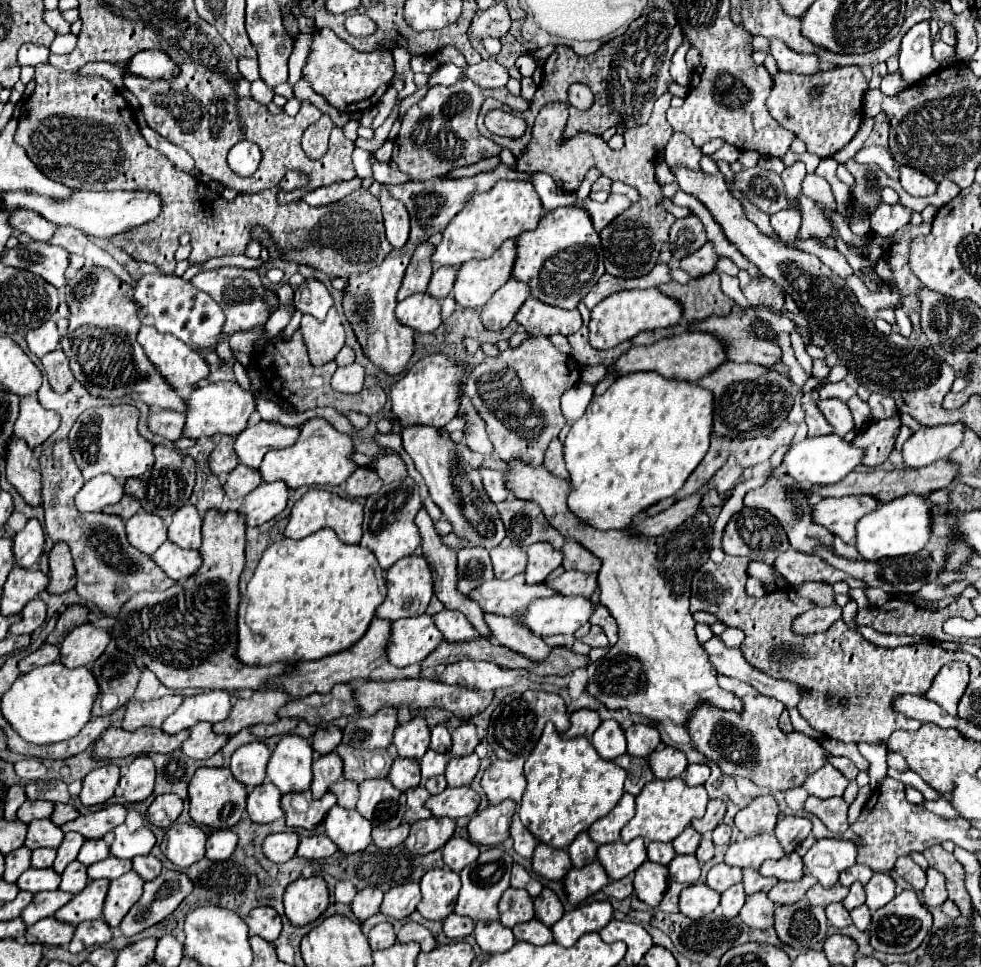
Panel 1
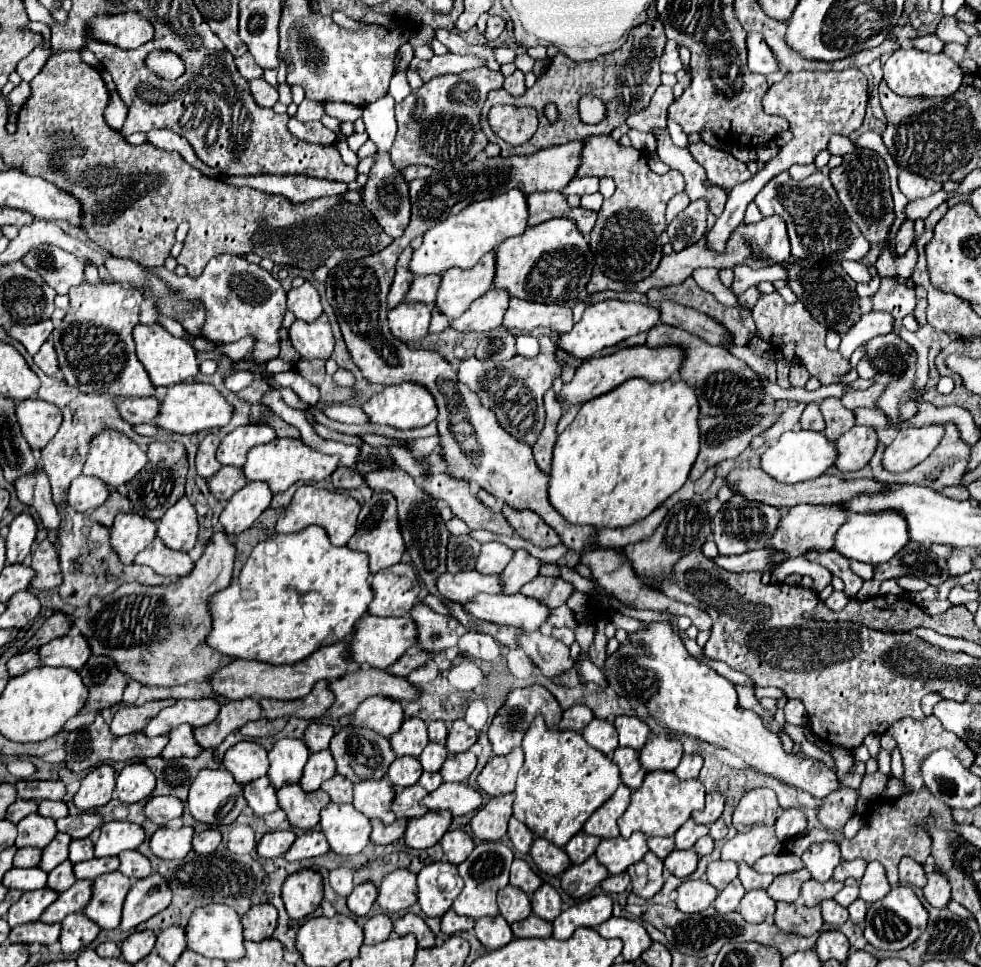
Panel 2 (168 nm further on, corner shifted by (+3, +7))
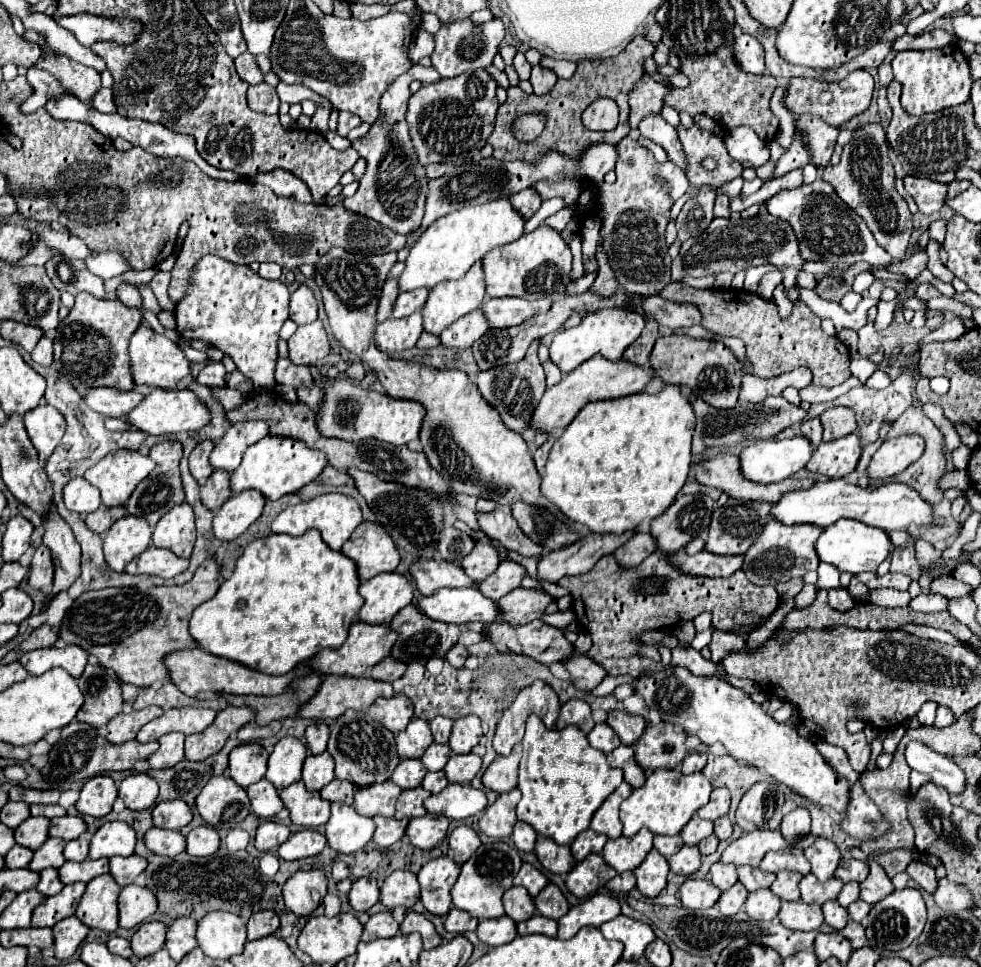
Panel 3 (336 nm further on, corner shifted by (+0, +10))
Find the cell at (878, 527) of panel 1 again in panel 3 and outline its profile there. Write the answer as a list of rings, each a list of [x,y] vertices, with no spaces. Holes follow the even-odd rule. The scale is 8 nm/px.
[[[839,519],[833,525],[825,527],[821,537],[817,539],[817,555],[821,561],[835,565],[839,571],[847,571],[857,575],[861,571],[875,571],[891,553],[891,539],[889,533],[871,525],[863,525],[861,521]]]

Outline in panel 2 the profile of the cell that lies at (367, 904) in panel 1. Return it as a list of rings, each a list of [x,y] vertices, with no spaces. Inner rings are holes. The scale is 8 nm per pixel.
[[[364,882],[356,886],[348,896],[348,908],[356,916],[366,916],[374,902],[376,902],[376,886],[372,882]]]

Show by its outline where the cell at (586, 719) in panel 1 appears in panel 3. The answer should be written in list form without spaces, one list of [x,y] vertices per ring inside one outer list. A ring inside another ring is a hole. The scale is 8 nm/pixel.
[[[569,699],[561,707],[557,729],[563,729],[567,725],[577,725],[581,731],[589,733],[593,729],[593,725],[595,725],[595,721],[591,719],[591,707],[581,699]]]

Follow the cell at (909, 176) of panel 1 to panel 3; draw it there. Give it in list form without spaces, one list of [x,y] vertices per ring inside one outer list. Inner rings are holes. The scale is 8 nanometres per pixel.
[[[907,175],[903,179],[903,183],[905,183],[905,191],[915,199],[921,213],[929,215],[929,213],[935,213],[941,209],[943,201],[945,201],[947,185],[931,181],[931,179],[913,177],[913,175]]]

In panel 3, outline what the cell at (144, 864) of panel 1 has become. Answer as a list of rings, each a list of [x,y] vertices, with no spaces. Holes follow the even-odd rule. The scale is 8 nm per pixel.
[[[139,855],[129,857],[111,857],[111,875],[117,879],[121,887],[135,881],[137,875],[141,875],[147,869],[147,861]]]

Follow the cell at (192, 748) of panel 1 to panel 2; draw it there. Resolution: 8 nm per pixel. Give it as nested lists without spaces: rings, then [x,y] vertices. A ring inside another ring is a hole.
[[[182,724],[174,730],[170,730],[168,734],[168,744],[162,750],[162,758],[164,760],[172,760],[172,758],[180,758],[180,756],[198,756],[202,752],[202,748],[196,744],[192,728],[188,724]]]

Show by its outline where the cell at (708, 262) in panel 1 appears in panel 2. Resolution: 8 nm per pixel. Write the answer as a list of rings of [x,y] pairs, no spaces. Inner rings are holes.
[[[848,68],[844,72],[798,72],[798,74],[786,74],[782,84],[770,86],[768,94],[764,96],[764,112],[782,116],[790,124],[790,132],[794,138],[780,148],[780,152],[766,162],[766,166],[754,174],[750,180],[734,186],[728,194],[726,210],[716,220],[714,228],[708,232],[708,246],[710,250],[722,254],[726,240],[730,238],[732,230],[742,222],[744,212],[748,204],[754,200],[754,196],[778,174],[790,170],[792,164],[812,164],[818,152],[822,152],[828,146],[828,140],[832,134],[850,136],[854,130],[862,126],[864,112],[868,102],[868,84],[866,76],[858,68]]]

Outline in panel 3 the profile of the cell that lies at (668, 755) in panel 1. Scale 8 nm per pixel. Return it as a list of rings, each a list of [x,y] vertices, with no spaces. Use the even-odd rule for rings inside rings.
[[[661,723],[657,727],[647,725],[641,739],[633,745],[635,761],[645,771],[675,769],[687,755],[685,739],[687,733],[671,723]]]

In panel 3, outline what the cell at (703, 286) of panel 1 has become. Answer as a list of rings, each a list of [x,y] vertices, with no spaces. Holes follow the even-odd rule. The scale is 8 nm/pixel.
[[[671,281],[659,293],[663,299],[675,303],[693,303],[701,309],[701,325],[713,333],[739,337],[745,343],[751,373],[757,377],[775,377],[789,373],[797,367],[809,367],[813,371],[813,385],[835,387],[851,377],[849,371],[849,349],[837,339],[829,337],[821,329],[821,319],[803,303],[793,305],[791,317],[779,317],[779,307],[773,301],[761,299],[755,293],[745,291],[719,291],[719,289],[695,289],[685,283]],[[835,339],[835,343],[833,343]]]

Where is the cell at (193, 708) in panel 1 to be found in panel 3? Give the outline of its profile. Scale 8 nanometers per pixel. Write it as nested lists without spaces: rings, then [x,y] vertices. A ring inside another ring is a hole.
[[[183,707],[183,709],[167,709],[161,717],[149,721],[141,731],[137,733],[137,741],[147,743],[153,739],[159,739],[165,733],[181,731],[185,735],[201,733],[209,723],[215,719],[213,709],[195,709],[195,707]]]

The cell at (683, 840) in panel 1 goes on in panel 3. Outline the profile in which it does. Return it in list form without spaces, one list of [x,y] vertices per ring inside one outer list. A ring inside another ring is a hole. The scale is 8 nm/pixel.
[[[697,815],[683,827],[681,831],[681,839],[685,841],[685,845],[697,845],[701,839],[709,837],[713,833],[713,823],[711,821],[703,821]]]

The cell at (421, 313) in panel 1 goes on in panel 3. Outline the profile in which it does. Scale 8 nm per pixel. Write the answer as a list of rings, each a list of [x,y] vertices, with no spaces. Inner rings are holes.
[[[411,313],[403,319],[389,317],[387,321],[379,323],[375,329],[375,341],[381,351],[387,353],[399,353],[403,349],[415,347],[417,339],[423,333],[423,313]]]

